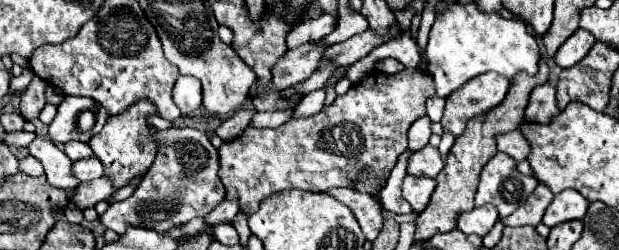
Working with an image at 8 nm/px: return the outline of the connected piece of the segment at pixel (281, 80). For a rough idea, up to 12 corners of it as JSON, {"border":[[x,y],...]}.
{"border":[[306,42],[272,68],[284,90],[310,78],[328,44]]}

